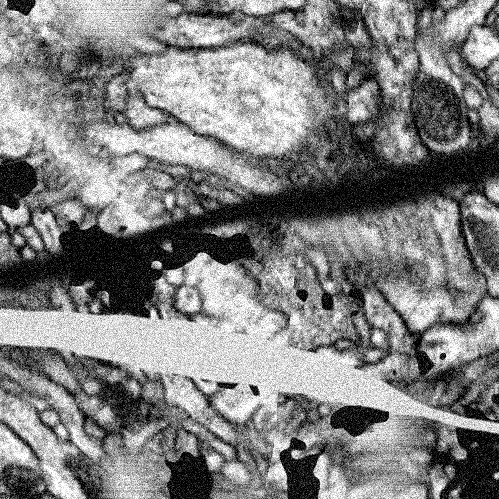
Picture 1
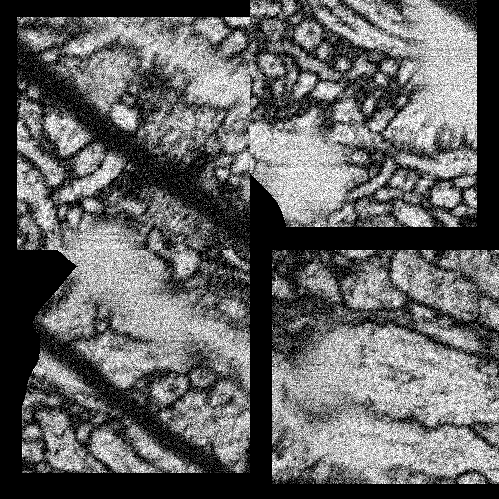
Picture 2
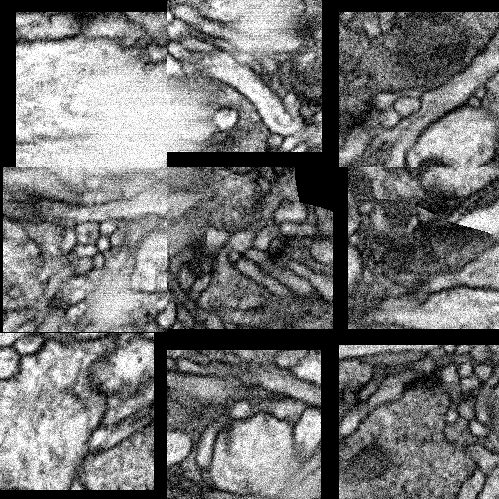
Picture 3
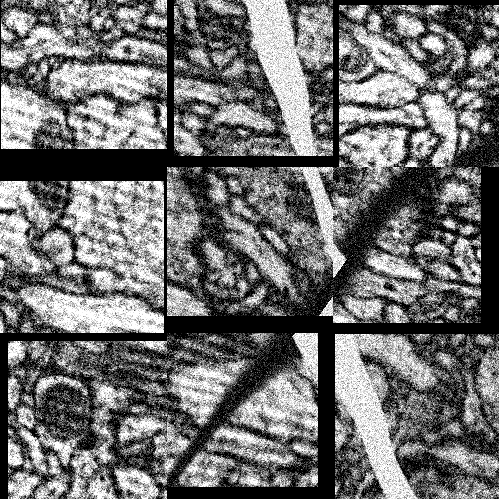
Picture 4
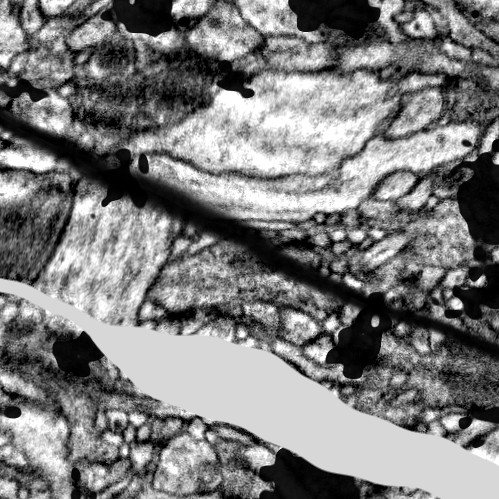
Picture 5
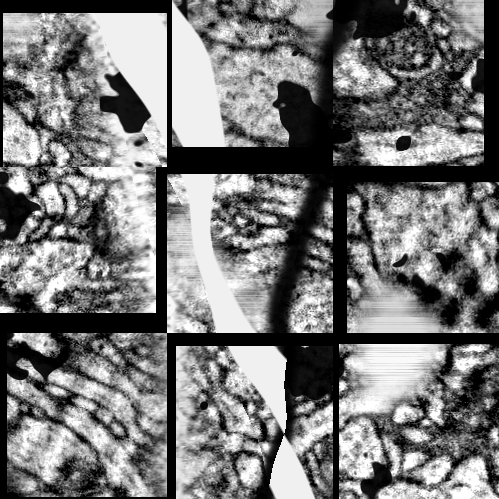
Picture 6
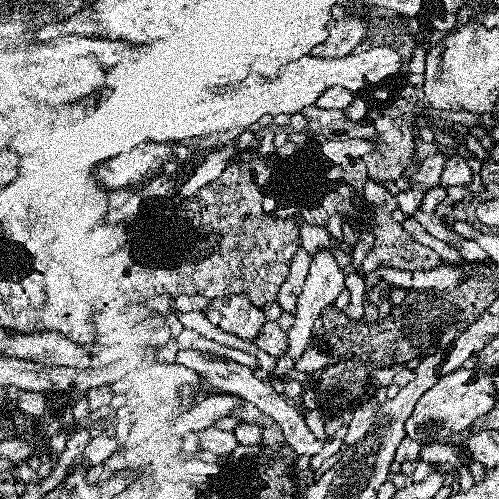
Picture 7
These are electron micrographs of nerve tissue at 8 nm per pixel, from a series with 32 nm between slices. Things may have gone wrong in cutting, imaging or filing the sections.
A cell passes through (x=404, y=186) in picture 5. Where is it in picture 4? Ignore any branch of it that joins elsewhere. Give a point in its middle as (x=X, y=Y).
(x=370, y=308)

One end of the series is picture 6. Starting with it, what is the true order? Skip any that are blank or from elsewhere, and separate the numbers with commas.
6, 1, 4, 2, 7, 3, 5

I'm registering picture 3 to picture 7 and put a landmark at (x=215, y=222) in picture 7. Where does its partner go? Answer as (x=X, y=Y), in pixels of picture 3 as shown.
(x=393, y=443)

